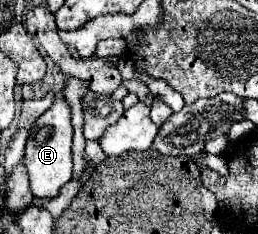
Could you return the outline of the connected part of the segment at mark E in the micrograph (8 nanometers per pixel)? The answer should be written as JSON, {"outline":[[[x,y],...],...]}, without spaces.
{"outline":[[[61,97],[55,99],[49,111],[45,111],[35,125],[29,131],[27,147],[25,147],[25,157],[23,163],[29,171],[31,179],[31,191],[33,197],[45,199],[45,197],[55,197],[59,189],[71,179],[73,171],[73,161],[71,161],[71,143],[73,143],[73,125],[71,125],[71,107],[69,103]]]}

